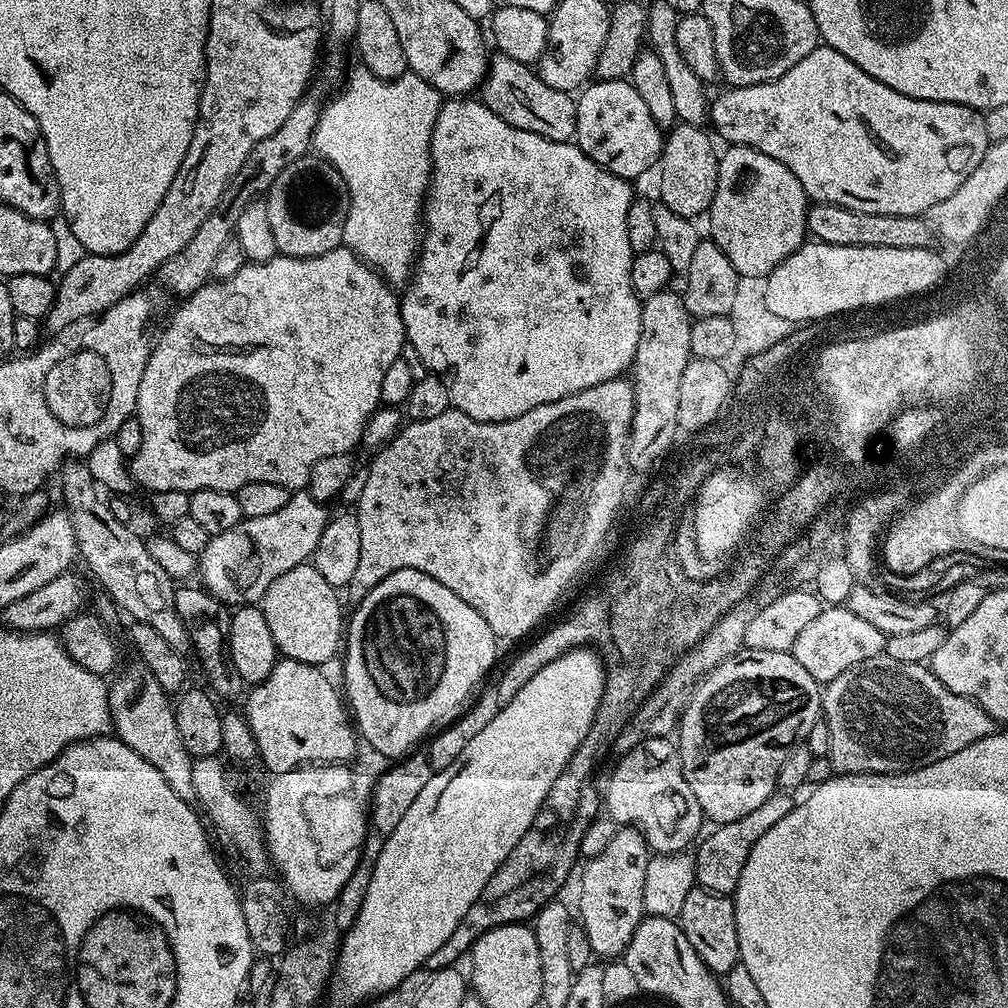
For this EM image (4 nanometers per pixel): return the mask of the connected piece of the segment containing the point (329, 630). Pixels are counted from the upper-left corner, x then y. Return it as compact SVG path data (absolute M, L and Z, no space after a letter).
M311 562L294 566L294 570L286 570L282 578L274 578L274 582L270 582L262 607L277 653L283 659L324 666L327 660L335 658L336 651L338 656L346 620L343 615L340 617L340 600L336 596L339 596L337 589L332 588L322 574L318 574Z

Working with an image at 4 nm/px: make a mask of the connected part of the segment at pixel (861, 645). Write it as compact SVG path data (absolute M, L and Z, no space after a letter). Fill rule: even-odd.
M828 606L798 634L791 653L817 682L827 682L850 670L850 666L858 666L858 662L881 655L885 648L886 637L870 622L858 618L847 606Z

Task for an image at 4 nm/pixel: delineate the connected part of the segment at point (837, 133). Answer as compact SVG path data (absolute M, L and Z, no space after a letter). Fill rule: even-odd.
M817 46L814 50L810 50L810 54L802 58L802 62L790 66L786 74L770 82L741 88L732 86L727 90L729 92L722 93L717 100L715 97L710 104L710 124L716 127L717 137L720 135L722 139L728 140L724 142L729 145L750 146L762 154L770 154L770 158L778 158L778 162L782 162L782 166L786 166L786 170L790 170L790 174L794 174L794 178L802 182L802 190L809 201L846 206L850 210L858 210L866 214L906 214L923 217L930 210L930 206L942 202L942 198L950 198L950 194L954 194L954 190L958 190L958 186L966 182L968 172L972 172L976 160L980 160L980 155L985 153L990 143L983 115L977 109L954 102L919 100L910 98L906 94L898 94L898 90L890 90L890 86L878 82L878 78L870 78L870 74L858 70L858 66L854 66L854 62L846 58L846 54L838 54L838 50L827 46Z

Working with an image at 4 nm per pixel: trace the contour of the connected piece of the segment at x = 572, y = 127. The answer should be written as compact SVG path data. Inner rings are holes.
M493 55L488 61L488 74L478 92L479 99L498 118L510 122L510 126L518 126L518 130L530 130L542 138L550 138L554 142L571 141L576 134L576 100L562 90L554 90L554 86L546 86L542 78L529 65L518 62L509 56Z

